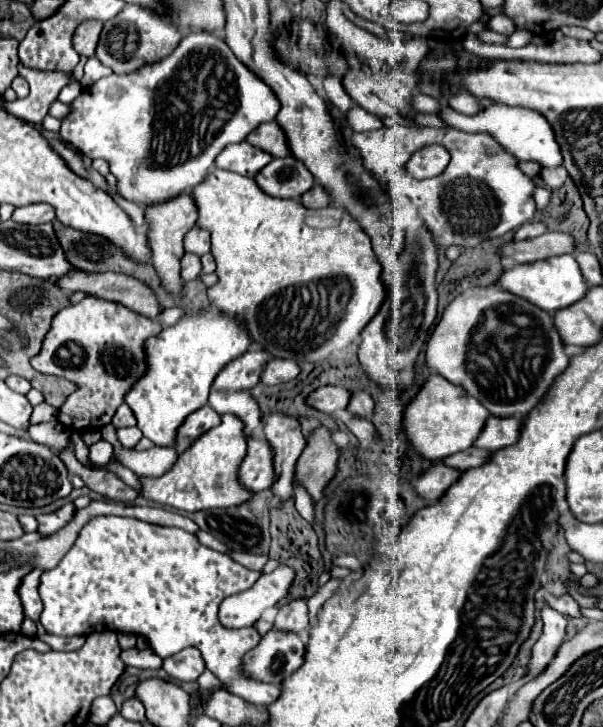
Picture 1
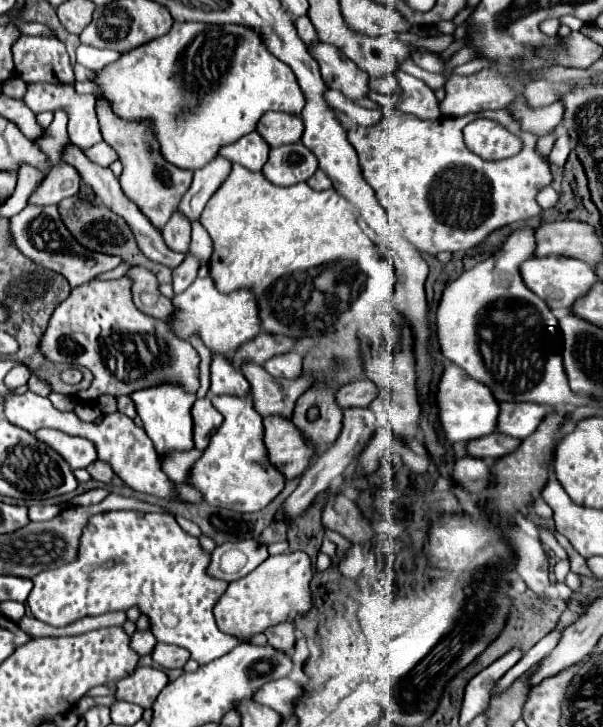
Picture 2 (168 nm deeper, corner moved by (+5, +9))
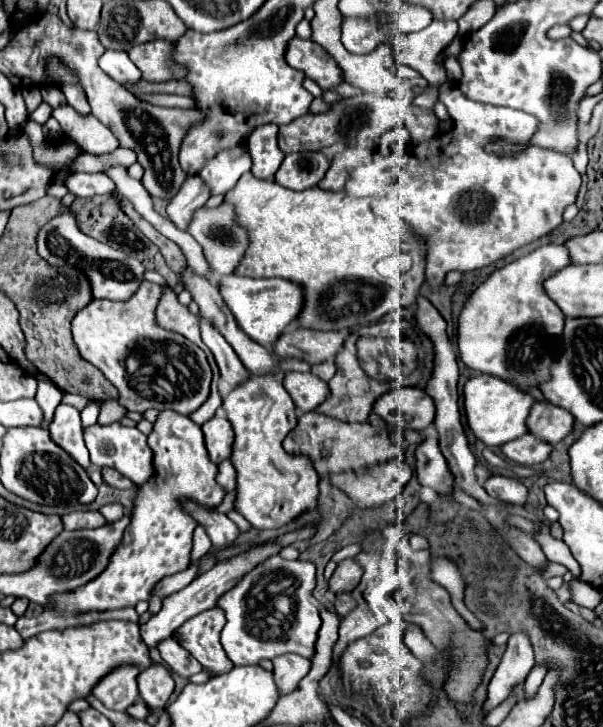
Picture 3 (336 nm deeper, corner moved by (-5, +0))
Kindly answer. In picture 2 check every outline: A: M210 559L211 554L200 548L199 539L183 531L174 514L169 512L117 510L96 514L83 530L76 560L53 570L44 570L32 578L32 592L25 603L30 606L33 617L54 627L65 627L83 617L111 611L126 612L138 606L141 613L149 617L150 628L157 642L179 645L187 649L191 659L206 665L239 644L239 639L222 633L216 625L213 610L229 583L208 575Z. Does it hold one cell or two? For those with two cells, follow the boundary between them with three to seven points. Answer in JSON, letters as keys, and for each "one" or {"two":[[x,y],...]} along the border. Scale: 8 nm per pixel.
{"A":"one"}

